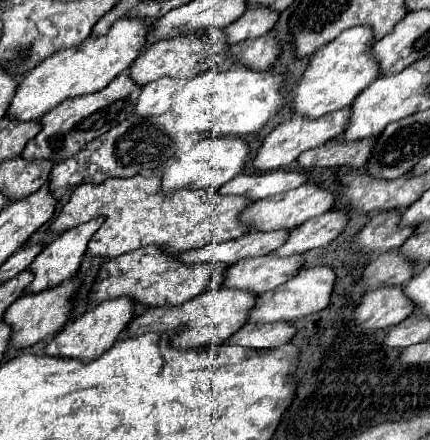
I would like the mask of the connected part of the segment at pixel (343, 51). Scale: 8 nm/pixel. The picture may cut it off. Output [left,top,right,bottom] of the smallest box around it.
[291,25,381,119]

